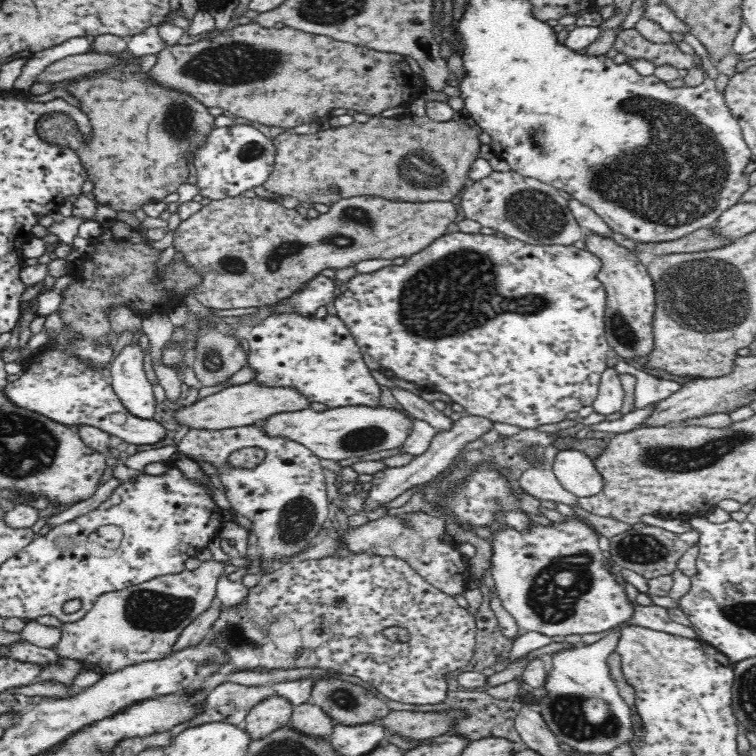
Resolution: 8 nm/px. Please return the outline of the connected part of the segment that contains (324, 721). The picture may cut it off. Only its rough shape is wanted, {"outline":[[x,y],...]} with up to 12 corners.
{"outline":[[294,706],[288,725],[326,738],[335,722],[319,706]]}

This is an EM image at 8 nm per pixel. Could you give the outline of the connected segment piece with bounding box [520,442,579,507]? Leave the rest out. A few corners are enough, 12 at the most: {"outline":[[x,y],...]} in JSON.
{"outline":[[546,447],[541,465],[524,471],[520,488],[540,501],[572,507],[579,499],[552,470],[559,449]]}

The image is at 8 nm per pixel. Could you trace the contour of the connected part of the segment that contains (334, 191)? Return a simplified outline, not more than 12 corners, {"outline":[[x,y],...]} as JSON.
{"outline":[[370,117],[274,138],[263,186],[455,201],[480,126]]}

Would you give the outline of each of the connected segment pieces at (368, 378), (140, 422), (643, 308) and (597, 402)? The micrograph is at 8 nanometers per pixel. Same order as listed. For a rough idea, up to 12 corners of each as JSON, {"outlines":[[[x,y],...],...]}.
{"outlines":[[[338,315],[250,328],[252,381],[311,403],[380,406]],[[57,343],[4,386],[18,407],[128,444],[168,436]],[[585,232],[602,261],[605,338],[626,361],[648,356],[656,287],[633,251]],[[614,367],[601,374],[592,408],[614,414],[622,408],[624,388]]]}

